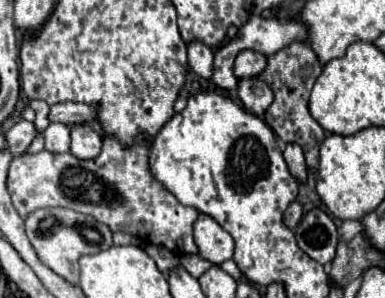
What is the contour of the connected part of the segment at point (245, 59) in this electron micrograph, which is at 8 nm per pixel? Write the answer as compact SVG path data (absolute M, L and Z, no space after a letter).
M241 51L235 59L235 77L241 79L241 77L253 77L253 75L259 75L267 65L267 57L263 53L257 53L257 51Z

